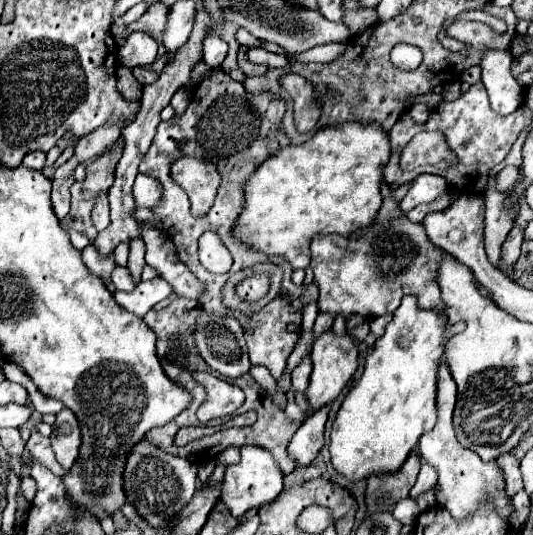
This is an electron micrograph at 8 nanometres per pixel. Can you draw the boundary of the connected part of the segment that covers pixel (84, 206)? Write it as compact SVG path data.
M120 137L110 151L100 155L94 163L86 167L86 179L74 181L72 185L72 209L64 221L64 229L76 229L84 233L92 243L96 239L96 227L92 225L90 211L96 203L96 197L110 187L114 181L114 167L120 161L124 151L124 139Z

